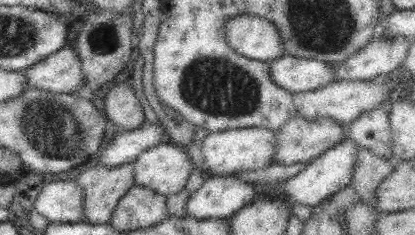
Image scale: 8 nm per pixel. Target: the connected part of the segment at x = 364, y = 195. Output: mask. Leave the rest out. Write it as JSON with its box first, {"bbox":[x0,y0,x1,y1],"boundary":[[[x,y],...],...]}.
{"bbox":[349,146,394,208],"boundary":[[[356,146],[356,159],[349,186],[365,205],[375,208],[374,191],[394,169],[392,161]]]}

